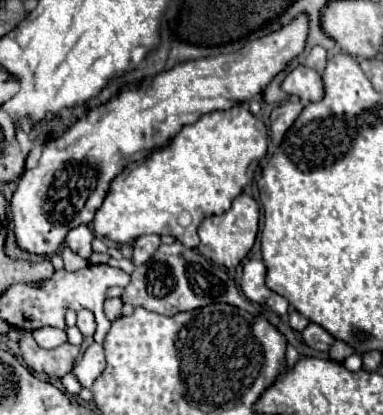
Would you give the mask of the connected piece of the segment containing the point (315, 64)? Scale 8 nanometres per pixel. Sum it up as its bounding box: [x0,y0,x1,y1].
[307,47,327,73]

